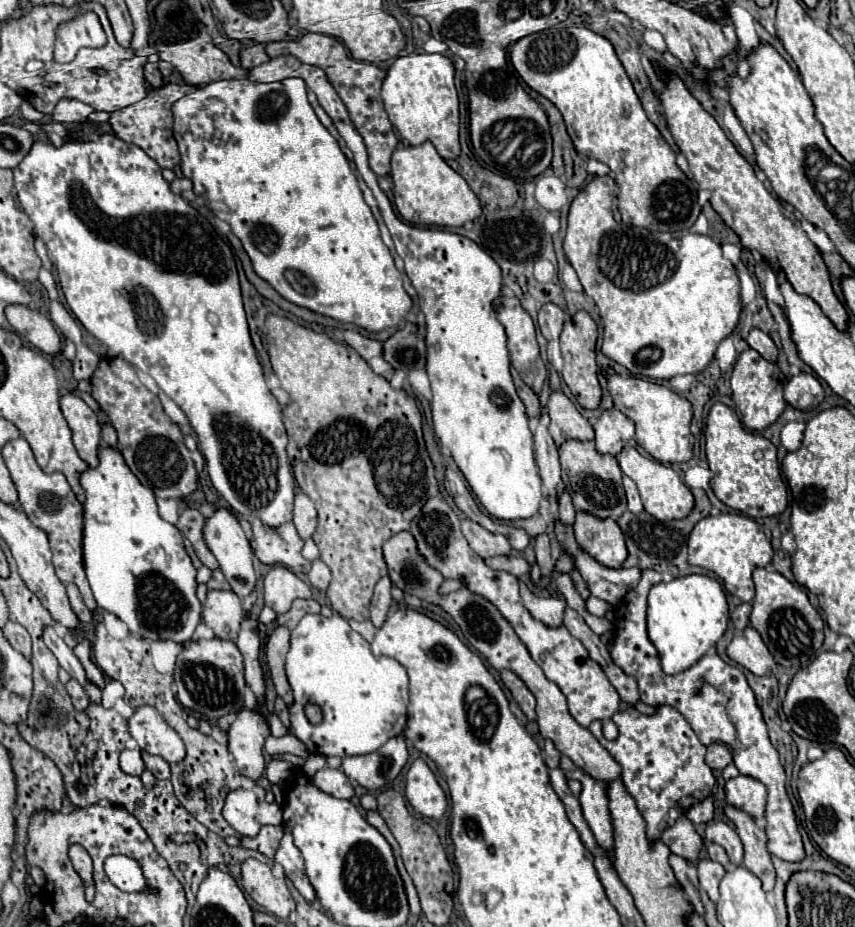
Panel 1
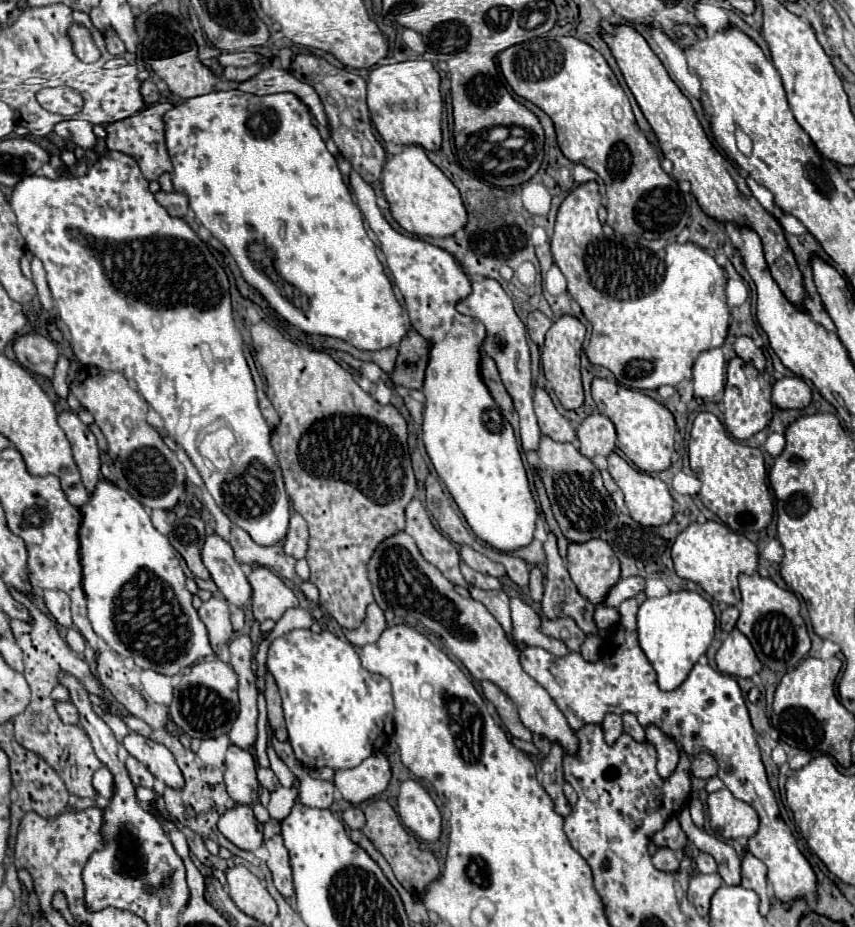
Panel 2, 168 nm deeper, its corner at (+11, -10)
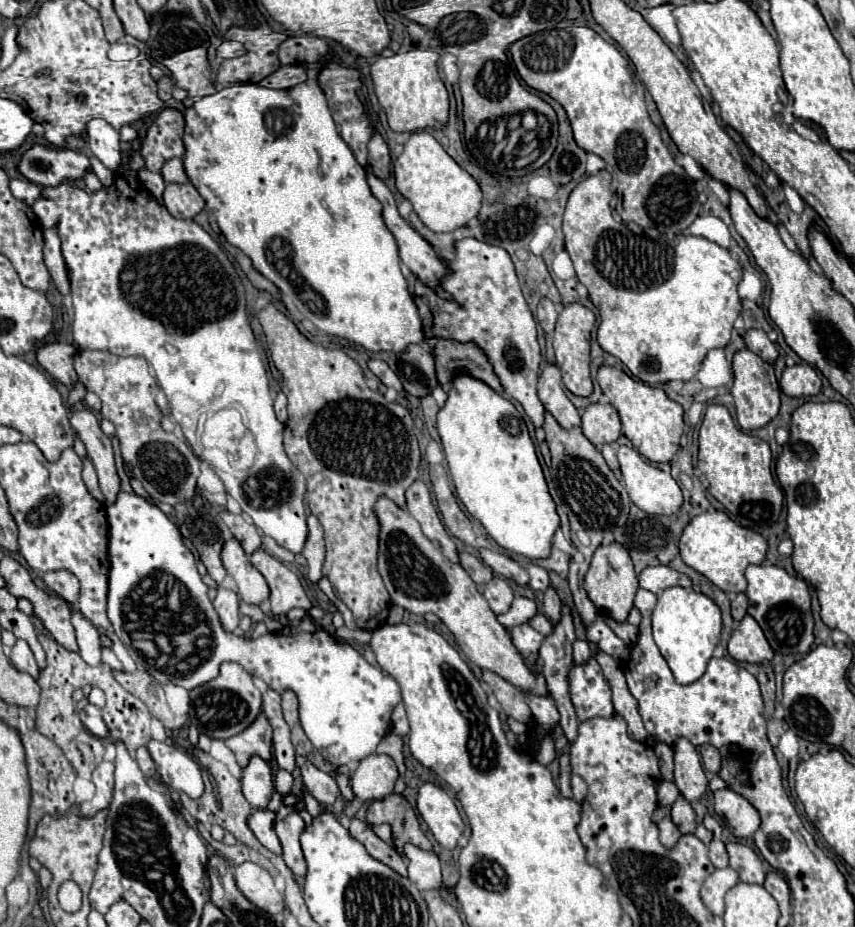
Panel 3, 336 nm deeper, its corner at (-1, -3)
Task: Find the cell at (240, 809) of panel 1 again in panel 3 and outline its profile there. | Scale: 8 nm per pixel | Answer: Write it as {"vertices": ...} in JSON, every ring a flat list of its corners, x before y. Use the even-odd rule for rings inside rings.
{"vertices":[[253,811,249,817,249,827,255,833,255,837,259,839,261,845,265,845,269,851,281,855,281,843,279,837,273,829,275,823,275,813,273,811]]}

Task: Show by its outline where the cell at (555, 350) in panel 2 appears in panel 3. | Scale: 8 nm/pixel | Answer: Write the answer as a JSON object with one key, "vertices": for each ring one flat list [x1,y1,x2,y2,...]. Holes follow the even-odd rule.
{"vertices":[[571,303,563,307,559,313,557,325,555,325,555,335,553,335,553,347,555,347,555,357,557,365,563,373,563,383,565,387,579,397,587,397,593,393,593,383,589,375,589,335,591,329,595,327,595,315,581,303]]}

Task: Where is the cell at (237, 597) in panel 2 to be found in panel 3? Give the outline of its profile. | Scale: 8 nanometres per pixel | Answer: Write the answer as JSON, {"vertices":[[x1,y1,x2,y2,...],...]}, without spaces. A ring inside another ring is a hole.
{"vertices":[[229,539,221,551,223,565,227,573,237,581,239,597,249,605,259,605,269,597,269,585,265,577,251,565,245,551,239,547,237,539]]}

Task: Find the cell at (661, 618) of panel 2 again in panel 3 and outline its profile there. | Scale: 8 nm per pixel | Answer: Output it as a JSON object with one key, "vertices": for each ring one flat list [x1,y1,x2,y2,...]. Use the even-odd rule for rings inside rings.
{"vertices":[[667,587,659,593,653,611,653,639,665,657,675,681,681,685,695,683,707,669,707,663,719,643,721,635,721,611,703,593,695,593,685,587]]}

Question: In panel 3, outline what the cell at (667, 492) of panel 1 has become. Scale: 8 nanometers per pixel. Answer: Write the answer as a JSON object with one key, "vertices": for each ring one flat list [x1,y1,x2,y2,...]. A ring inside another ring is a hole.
{"vertices":[[625,445,619,447,617,459,619,459,619,465,621,465,621,473,623,473,627,493,631,497,631,501,641,511,647,511,647,513,653,513,653,515,671,515,681,507,681,503,683,503,681,487,677,485,677,481,669,473,665,473,659,467,645,461,643,455,639,451,635,451,633,447,625,447]]}

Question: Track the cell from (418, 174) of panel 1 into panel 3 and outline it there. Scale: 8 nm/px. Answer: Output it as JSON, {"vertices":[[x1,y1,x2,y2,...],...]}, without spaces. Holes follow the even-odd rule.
{"vertices":[[429,131,411,133,403,153,395,159,393,175,399,193,413,203,415,213,431,231,447,233,465,227,481,209,483,193,479,183,447,155]]}

